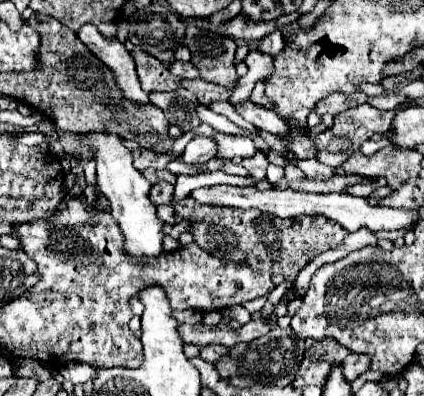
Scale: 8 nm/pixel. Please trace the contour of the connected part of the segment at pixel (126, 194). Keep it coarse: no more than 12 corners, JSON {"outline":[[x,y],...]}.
{"outline":[[82,135],[132,257],[158,257],[162,221],[150,181],[122,137]]}

